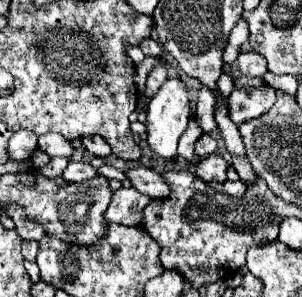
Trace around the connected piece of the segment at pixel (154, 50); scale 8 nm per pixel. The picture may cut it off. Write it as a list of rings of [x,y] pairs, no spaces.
[[[152,38],[142,40],[142,42],[140,42],[140,48],[142,48],[142,52],[144,52],[146,56],[160,56],[160,54],[162,54],[160,42],[156,42],[156,40],[152,40]]]

